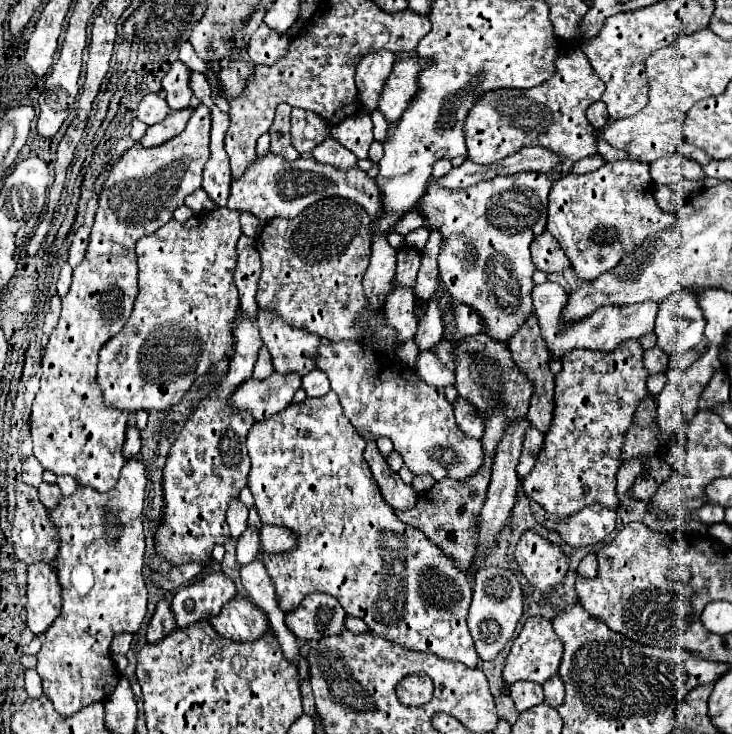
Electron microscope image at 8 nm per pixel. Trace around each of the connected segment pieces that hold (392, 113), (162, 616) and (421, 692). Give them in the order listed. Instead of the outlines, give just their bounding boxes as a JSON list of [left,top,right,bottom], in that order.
[[378,56,430,124],[146,600,176,642],[397,674,432,706]]

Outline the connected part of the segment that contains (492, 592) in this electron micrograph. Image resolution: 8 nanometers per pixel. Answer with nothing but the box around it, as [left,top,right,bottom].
[468,568,522,660]

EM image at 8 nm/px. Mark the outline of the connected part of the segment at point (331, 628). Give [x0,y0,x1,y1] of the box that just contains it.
[286,594,344,642]

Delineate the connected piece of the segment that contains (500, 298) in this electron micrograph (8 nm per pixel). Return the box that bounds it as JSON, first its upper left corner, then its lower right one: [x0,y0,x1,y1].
[414,172,552,342]

